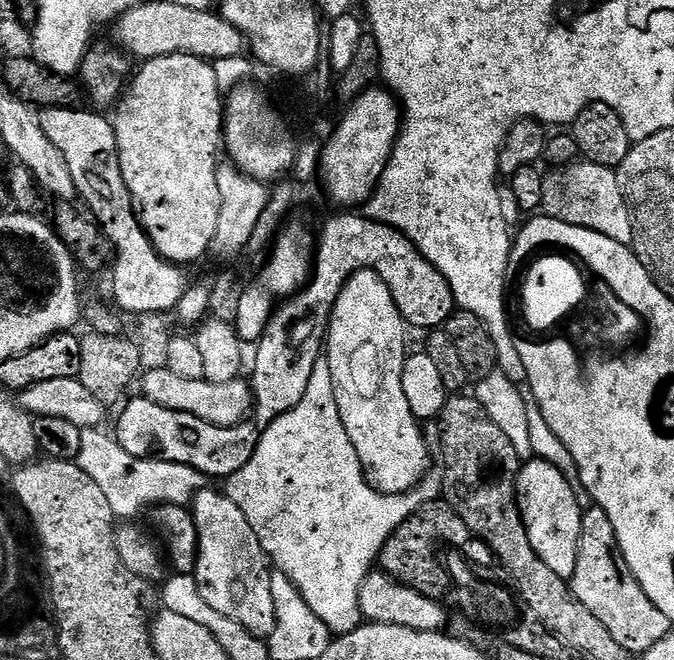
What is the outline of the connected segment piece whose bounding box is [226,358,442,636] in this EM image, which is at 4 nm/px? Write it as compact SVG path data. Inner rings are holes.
M321 358L314 366L314 374L310 374L310 382L302 394L302 402L298 402L298 406L294 406L294 410L282 414L275 422L267 425L261 431L260 441L254 450L254 458L250 458L250 462L246 462L246 466L242 466L242 470L227 477L226 484L228 484L226 494L230 498L230 502L234 502L234 506L238 506L238 510L242 510L242 514L246 514L246 522L250 522L271 567L284 574L286 578L290 578L290 582L294 582L294 586L302 594L306 606L310 606L310 610L314 610L314 614L328 627L328 631L336 636L345 636L348 632L360 627L362 623L360 587L368 573L373 571L374 565L379 561L382 546L386 546L386 542L392 537L394 530L398 530L398 526L402 526L402 522L406 522L406 518L414 515L428 500L437 499L442 492L441 481L439 479L431 480L431 478L421 480L415 488L402 494L382 494L368 484L368 479L365 478L362 466L358 462L358 450L354 450L354 442L350 442L350 434L346 434L346 426L342 426L342 418L338 414L338 402L332 385L330 366L327 359L324 358Z

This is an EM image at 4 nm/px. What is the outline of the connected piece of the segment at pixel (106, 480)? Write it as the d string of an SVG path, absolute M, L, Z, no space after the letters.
M84 428L81 429L82 441L78 458L74 461L80 469L99 487L102 494L110 504L113 515L117 518L134 518L148 506L173 504L175 506L189 505L195 499L198 492L205 491L208 486L208 478L193 467L183 466L181 463L166 462L165 460L154 460L151 458L139 459L123 450L113 435L104 433L103 429Z

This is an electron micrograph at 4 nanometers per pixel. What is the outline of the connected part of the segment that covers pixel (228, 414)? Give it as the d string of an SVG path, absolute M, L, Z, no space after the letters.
M167 366L145 371L143 399L164 406L166 410L178 410L182 414L194 414L202 422L210 422L214 426L235 428L249 419L253 411L252 385L247 379L237 378L230 382L210 382L198 378L182 378L174 374Z

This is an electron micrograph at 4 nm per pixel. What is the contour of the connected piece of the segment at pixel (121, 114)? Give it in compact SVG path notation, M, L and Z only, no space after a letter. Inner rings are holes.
M170 54L169 56L159 56L153 60L145 60L139 65L140 69L135 69L130 83L125 87L118 103L115 105L114 127L116 130L116 157L120 160L122 178L132 195L133 209L138 213L140 225L144 227L144 232L148 235L148 241L154 246L154 250L169 264L179 264L189 266L195 260L203 258L212 248L212 239L218 230L218 178L216 170L218 159L216 155L222 152L222 137L224 134L224 100L222 90L218 86L216 77L217 69L209 61L197 56L187 56L186 54Z

